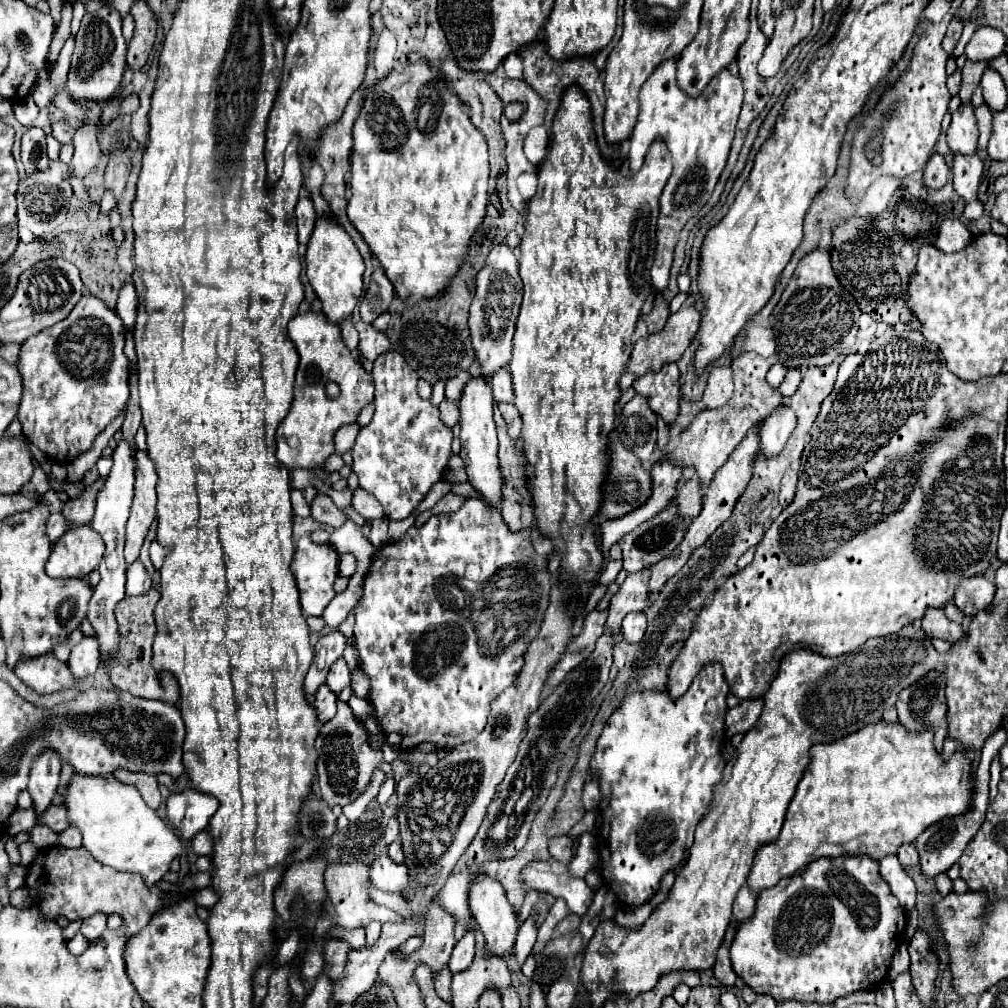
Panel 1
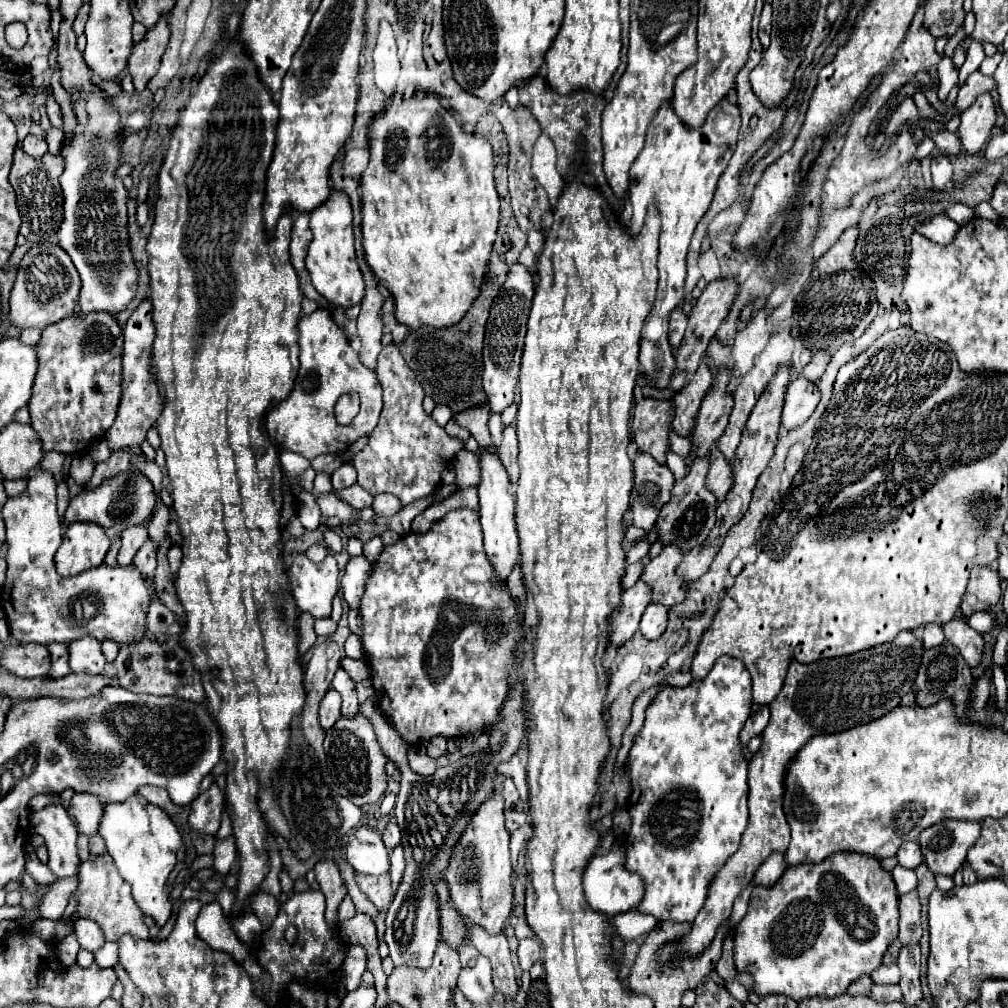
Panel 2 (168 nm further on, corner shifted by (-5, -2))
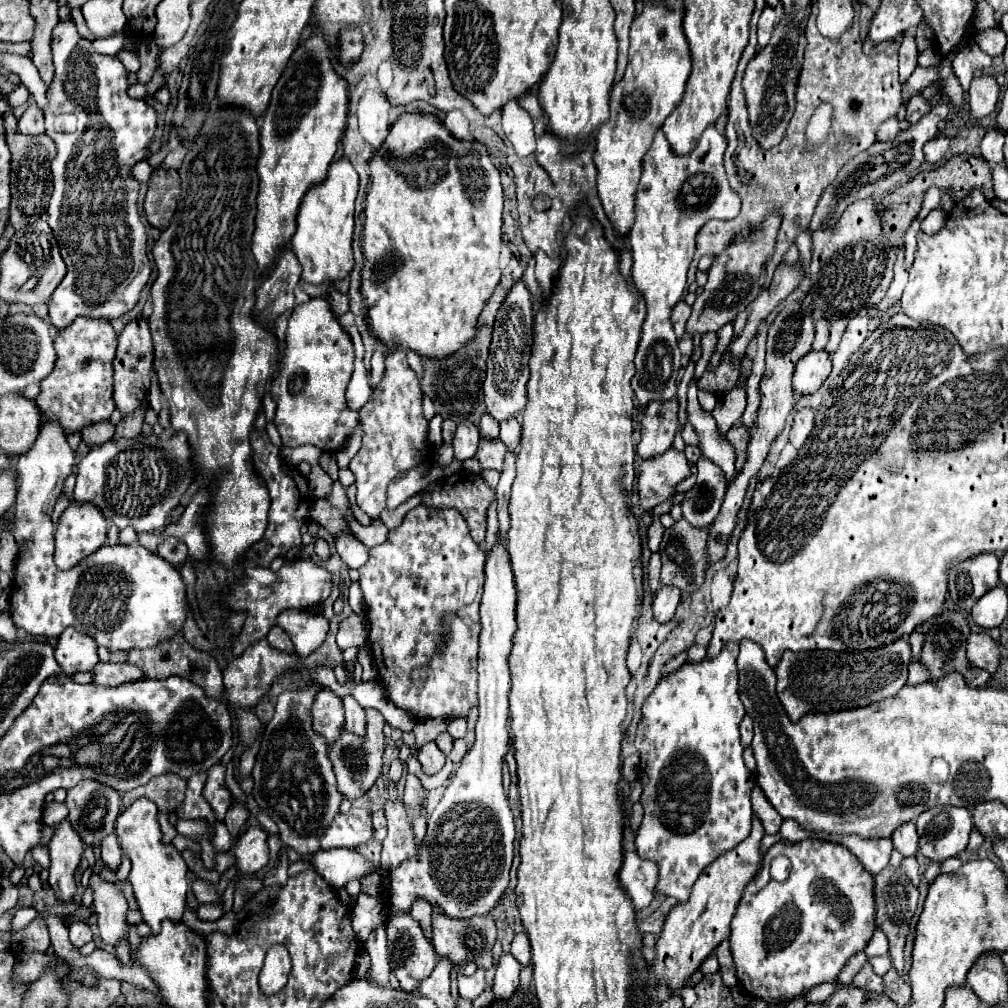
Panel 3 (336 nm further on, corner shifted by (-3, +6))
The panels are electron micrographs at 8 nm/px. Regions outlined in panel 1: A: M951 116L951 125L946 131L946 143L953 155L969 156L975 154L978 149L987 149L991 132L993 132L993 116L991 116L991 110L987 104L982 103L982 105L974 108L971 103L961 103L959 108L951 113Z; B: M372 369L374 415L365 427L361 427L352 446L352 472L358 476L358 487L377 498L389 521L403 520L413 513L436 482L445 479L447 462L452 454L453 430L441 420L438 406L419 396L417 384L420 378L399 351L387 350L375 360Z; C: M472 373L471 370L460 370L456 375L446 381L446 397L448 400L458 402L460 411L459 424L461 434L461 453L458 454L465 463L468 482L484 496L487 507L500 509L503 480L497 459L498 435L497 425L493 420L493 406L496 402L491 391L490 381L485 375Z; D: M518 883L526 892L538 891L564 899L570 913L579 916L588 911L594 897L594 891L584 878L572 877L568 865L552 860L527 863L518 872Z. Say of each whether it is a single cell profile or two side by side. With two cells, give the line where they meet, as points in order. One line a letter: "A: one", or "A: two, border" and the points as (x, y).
A: two, border (974, 108), (972, 110), (978, 130), (976, 139), (976, 146), (978, 148)
B: one
C: two, border (471, 372), (461, 387), (458, 402)
D: one

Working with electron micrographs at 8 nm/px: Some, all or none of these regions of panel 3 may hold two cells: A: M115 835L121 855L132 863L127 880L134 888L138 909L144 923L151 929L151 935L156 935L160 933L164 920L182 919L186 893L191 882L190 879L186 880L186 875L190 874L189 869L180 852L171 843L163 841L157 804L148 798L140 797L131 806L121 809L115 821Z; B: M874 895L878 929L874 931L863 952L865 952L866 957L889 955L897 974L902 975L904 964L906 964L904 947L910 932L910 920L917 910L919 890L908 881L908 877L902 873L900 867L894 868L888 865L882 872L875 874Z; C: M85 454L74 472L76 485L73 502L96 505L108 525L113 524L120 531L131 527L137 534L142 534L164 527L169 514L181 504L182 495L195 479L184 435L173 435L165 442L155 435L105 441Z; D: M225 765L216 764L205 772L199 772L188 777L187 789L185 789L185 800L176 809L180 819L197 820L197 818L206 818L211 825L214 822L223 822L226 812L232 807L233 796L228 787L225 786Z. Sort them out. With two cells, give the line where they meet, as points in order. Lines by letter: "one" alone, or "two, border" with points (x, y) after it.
A: one
B: two, border (878, 929), (887, 938), (889, 954)
C: one
D: two, border (207, 773), (201, 792), (217, 820)

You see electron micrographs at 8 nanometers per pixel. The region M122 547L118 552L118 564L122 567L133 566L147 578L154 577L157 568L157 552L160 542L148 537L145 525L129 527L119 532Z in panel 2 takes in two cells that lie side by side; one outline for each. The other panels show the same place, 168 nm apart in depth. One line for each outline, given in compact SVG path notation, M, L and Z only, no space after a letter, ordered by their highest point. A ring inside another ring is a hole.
M145 525L137 527L129 527L126 530L119 532L122 538L122 547L118 552L118 564L122 567L128 567L133 563L134 555L146 539L148 539L148 532L145 530Z
M148 537L146 542L140 546L138 552L134 555L133 566L138 569L147 578L154 577L157 568L157 552L160 548L160 542Z

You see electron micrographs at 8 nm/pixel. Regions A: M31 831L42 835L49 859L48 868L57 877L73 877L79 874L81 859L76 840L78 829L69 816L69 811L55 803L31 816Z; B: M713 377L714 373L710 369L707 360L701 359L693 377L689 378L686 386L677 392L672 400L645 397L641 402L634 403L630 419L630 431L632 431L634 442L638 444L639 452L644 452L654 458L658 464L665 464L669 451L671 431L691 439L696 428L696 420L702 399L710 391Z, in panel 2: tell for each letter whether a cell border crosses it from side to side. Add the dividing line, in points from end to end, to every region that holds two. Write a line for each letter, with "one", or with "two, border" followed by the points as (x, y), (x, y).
A: one
B: two, border (672, 400), (674, 406), (674, 417), (671, 423), (672, 430)

